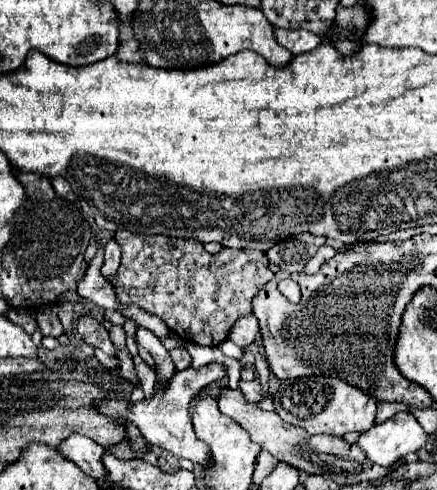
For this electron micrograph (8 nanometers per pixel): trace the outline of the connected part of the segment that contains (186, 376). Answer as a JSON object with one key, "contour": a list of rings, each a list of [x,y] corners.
{"contour":[[[212,362],[200,368],[188,368],[184,372],[176,372],[176,376],[170,380],[170,384],[164,390],[156,390],[156,394],[152,396],[152,400],[142,400],[138,404],[134,404],[134,408],[126,408],[124,400],[102,400],[98,402],[98,410],[104,416],[110,416],[114,420],[132,420],[142,436],[152,444],[152,446],[160,446],[162,450],[168,450],[170,454],[174,454],[176,458],[186,458],[192,464],[198,464],[200,468],[206,468],[212,462],[212,454],[206,448],[206,444],[202,444],[190,424],[190,414],[188,414],[188,404],[194,398],[194,394],[198,394],[204,386],[218,382],[226,376],[226,366],[220,362]]]}

